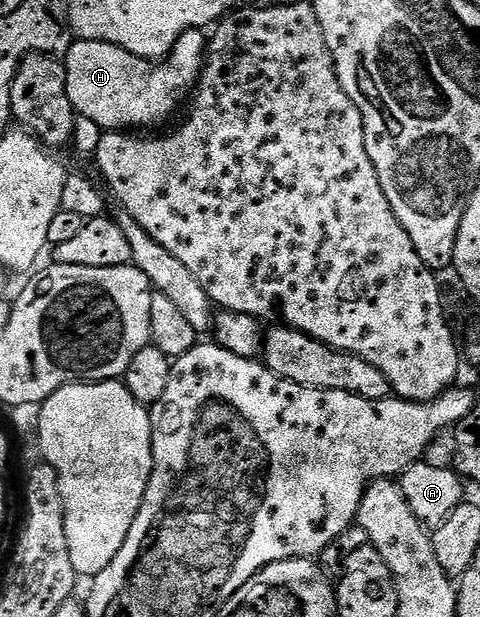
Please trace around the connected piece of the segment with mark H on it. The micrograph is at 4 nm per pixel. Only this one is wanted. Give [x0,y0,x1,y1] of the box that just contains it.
[65,29,208,132]

